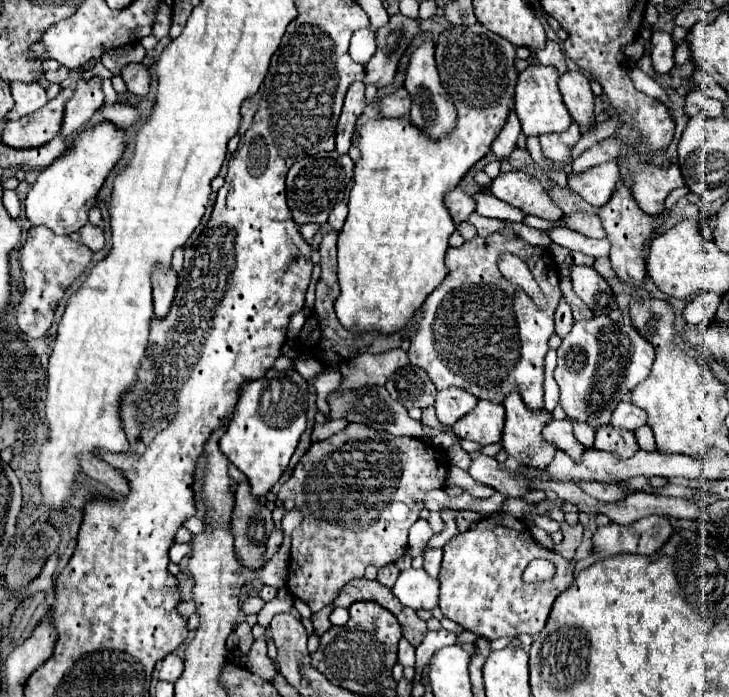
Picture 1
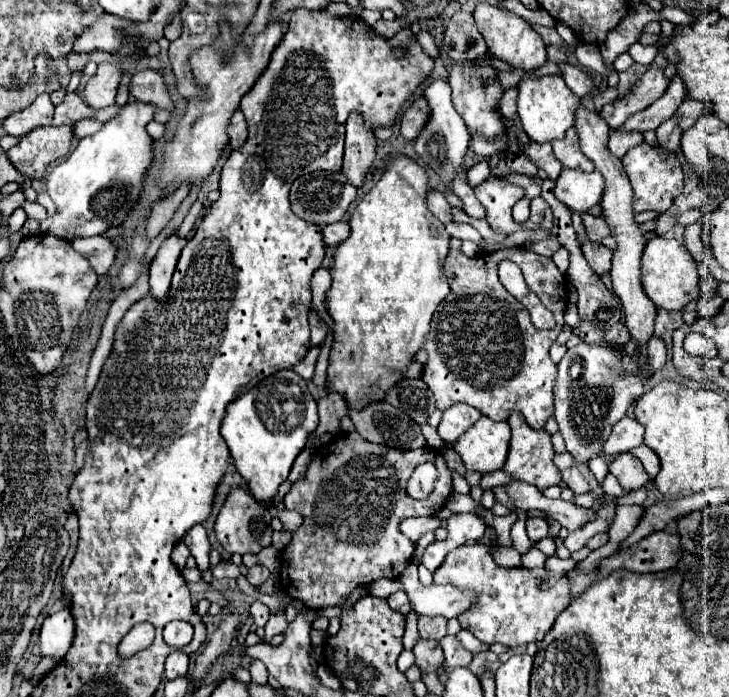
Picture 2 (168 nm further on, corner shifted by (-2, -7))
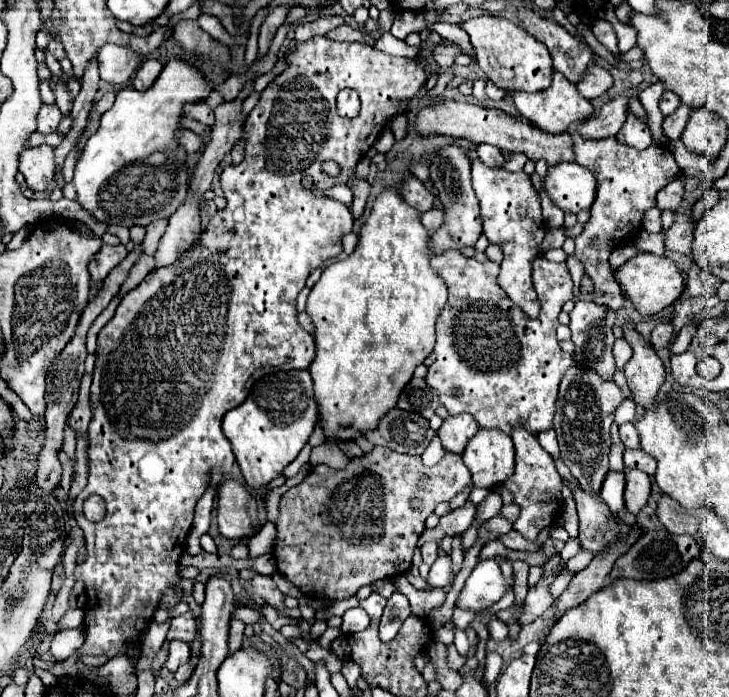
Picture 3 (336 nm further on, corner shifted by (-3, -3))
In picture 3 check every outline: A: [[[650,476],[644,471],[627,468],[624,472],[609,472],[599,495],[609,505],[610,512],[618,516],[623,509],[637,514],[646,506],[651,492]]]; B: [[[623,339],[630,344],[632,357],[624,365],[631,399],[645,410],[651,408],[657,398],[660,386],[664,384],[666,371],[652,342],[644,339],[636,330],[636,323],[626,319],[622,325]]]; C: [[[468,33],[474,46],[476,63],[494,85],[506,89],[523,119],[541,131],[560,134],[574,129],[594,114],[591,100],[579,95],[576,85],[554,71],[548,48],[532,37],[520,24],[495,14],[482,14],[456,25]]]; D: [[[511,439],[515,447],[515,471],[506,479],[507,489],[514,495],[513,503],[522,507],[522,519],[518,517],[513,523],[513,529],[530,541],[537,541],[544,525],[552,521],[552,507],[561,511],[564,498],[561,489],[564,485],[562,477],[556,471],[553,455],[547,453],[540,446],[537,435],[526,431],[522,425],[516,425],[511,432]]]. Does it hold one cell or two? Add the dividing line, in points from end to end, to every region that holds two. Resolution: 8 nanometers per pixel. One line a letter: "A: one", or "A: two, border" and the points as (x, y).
A: two, border (623, 472), (623, 500), (625, 507)
B: one
C: two, border (554, 71), (550, 75), (549, 84), (541, 90), (525, 91), (515, 89), (509, 92)
D: one

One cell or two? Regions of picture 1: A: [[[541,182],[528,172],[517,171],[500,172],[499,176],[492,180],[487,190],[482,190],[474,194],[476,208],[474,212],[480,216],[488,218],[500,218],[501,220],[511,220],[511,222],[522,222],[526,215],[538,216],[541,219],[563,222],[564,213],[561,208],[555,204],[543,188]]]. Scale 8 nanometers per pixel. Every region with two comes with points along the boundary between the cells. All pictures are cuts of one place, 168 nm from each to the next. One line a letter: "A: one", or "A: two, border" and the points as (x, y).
A: two, border (486, 190), (506, 203), (526, 214)

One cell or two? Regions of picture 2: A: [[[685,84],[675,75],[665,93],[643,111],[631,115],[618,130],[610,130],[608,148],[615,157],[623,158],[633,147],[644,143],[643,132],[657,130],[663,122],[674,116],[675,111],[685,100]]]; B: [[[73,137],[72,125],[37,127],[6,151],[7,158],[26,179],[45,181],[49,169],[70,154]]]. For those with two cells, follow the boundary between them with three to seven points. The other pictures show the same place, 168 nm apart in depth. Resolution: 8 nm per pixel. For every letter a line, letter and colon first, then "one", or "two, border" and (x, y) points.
A: two, border (617, 130), (638, 130), (642, 133)
B: one

